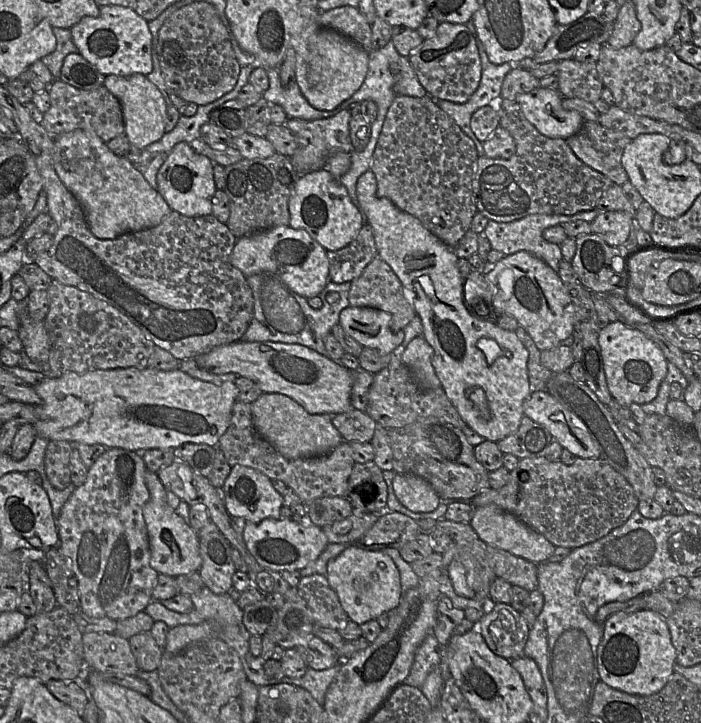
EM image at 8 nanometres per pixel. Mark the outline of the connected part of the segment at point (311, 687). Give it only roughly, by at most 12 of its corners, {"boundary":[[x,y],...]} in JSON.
{"boundary":[[341,662],[325,670],[308,668],[301,678],[281,683],[309,691],[323,706]]}

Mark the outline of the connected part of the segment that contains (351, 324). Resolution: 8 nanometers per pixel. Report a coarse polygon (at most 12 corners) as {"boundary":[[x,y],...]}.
{"boundary":[[344,308],[339,324],[362,347],[389,354],[404,331],[392,315]]}

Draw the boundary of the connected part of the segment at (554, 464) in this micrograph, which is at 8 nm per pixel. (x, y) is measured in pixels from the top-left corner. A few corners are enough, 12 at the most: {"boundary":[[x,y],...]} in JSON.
{"boundary":[[600,458],[520,459],[496,505],[570,549],[623,525],[639,502]]}

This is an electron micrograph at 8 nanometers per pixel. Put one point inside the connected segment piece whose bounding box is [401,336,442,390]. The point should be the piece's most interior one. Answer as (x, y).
(418, 355)

